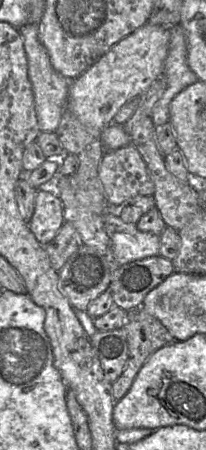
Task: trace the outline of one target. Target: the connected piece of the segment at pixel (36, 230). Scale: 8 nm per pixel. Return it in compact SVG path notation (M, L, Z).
M39 189L28 227L41 245L50 243L64 223L63 205L55 190Z

